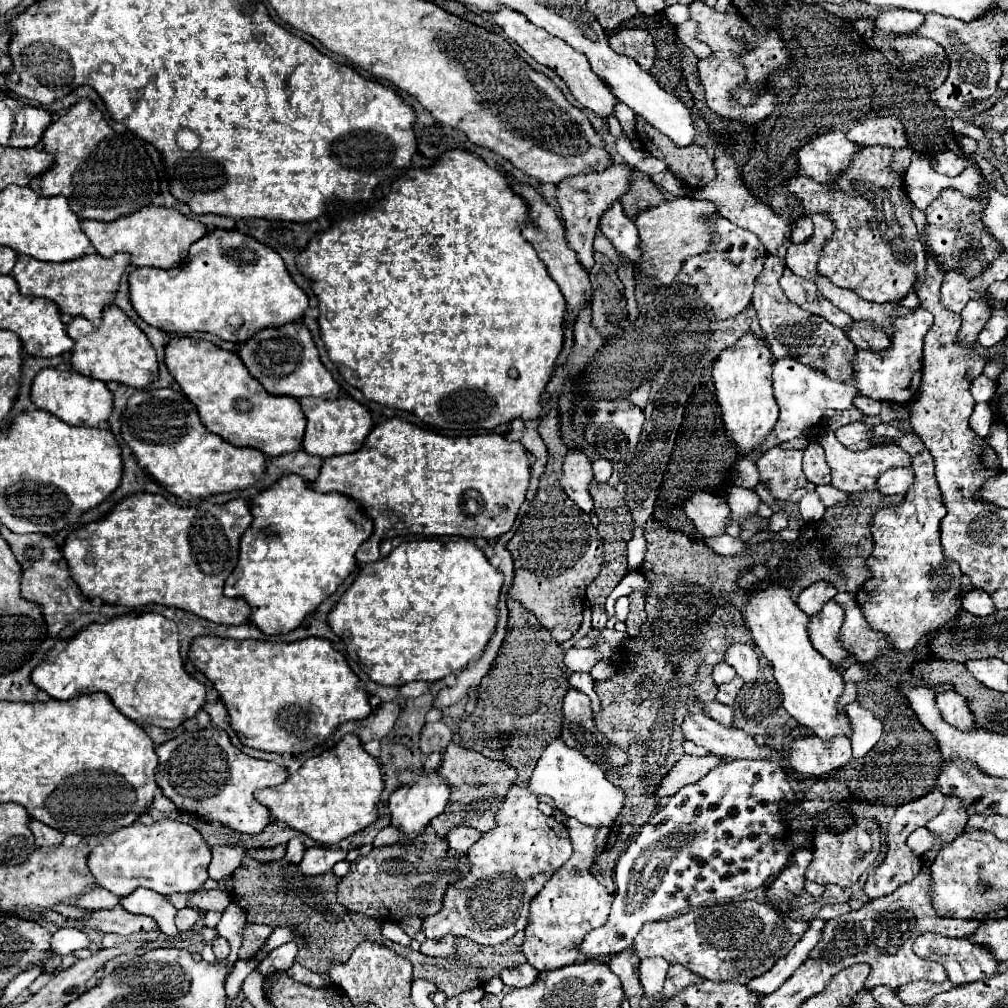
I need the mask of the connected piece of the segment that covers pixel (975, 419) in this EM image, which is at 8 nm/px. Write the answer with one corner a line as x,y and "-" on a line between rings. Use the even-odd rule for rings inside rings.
977,403
977,405
975,405
975,411
973,411
971,419
969,419
971,429
973,429
979,437
987,437
991,423
993,423
993,413
991,413
989,403

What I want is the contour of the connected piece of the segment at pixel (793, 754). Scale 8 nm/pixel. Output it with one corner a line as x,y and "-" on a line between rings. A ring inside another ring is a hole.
817,737
797,739
789,751
789,767
801,775
824,775
851,761
851,743
839,737
823,743

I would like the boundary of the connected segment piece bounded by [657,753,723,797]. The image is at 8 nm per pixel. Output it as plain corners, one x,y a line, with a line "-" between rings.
707,753
703,757
699,755
685,755
681,757
675,767
665,775
661,787
657,789
659,797
667,797
667,795
675,795
681,787
697,783
701,777
705,777
711,769
719,767
723,763
723,757

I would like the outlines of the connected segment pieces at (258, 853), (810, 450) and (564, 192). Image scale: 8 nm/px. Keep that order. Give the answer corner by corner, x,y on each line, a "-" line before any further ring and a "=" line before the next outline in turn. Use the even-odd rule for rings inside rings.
277,845
273,849
245,849
245,855
255,861
275,861
285,853
285,845
=
811,443
803,455
803,471
813,485
829,485
831,471
825,461
825,451
819,443
=
615,163
613,167
609,167
609,171
603,171
601,175
583,175
577,179
565,179
565,183
561,183
561,187
557,187
557,201
561,205
569,247
573,247
577,251
577,255
581,255
581,263
585,263
585,267
589,267
589,269
595,263
593,261
593,253
595,253
593,239
599,229
599,219
615,201
619,201
625,195
625,191
631,185
633,171
635,171
635,167
631,167
627,163

